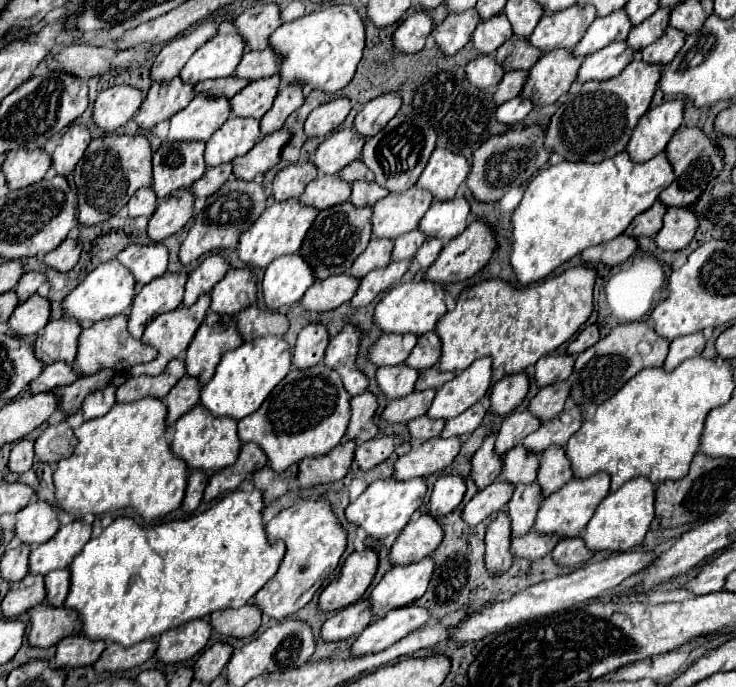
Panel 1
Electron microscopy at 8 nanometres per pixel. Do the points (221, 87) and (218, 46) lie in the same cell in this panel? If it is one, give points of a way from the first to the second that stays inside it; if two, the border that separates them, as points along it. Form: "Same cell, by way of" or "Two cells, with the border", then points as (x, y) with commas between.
Two cells, with the border (193, 87), (196, 84), (199, 84), (200, 82), (215, 80), (218, 78), (225, 78), (234, 75)

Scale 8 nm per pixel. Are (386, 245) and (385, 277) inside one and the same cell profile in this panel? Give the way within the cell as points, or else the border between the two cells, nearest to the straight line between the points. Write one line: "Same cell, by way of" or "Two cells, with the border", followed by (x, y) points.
Two cells, with the border (360, 281), (366, 274), (369, 274), (374, 270), (379, 270), (380, 268), (385, 268), (392, 261)

